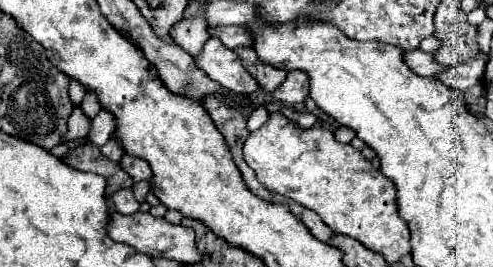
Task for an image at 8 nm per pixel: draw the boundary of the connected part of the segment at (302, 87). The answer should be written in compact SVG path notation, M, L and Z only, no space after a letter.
M289 71L281 87L273 91L273 97L283 103L303 103L309 95L309 77L303 71Z

